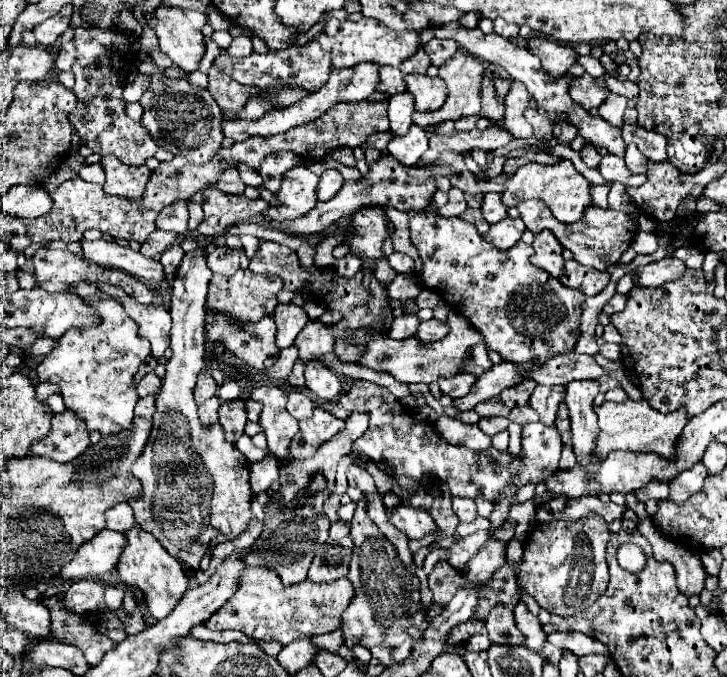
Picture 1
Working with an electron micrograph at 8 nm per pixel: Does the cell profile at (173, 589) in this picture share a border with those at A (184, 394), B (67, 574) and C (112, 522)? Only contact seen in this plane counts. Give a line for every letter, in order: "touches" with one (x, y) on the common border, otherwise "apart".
A: touches (163, 546)
B: touches (121, 552)
C: touches (130, 527)

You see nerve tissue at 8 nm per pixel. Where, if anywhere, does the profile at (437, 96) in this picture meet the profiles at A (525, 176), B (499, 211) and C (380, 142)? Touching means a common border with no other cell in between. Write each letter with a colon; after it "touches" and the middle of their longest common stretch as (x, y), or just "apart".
A: apart
B: apart
C: apart

